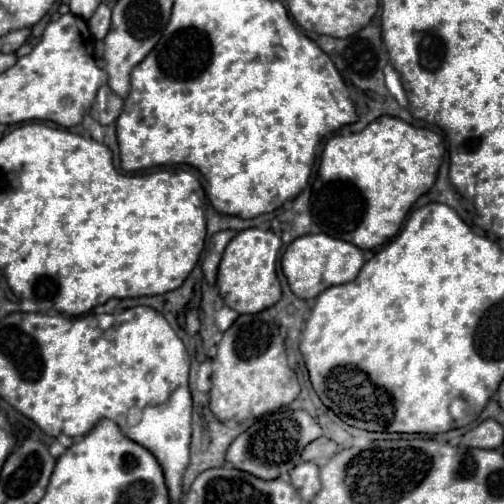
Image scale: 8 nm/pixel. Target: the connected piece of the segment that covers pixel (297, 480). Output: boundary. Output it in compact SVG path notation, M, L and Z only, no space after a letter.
M302 462L290 472L292 484L300 492L300 496L310 502L312 496L320 490L320 478L318 478L318 466L314 462Z

